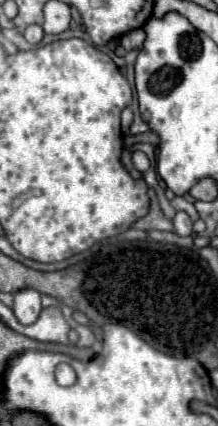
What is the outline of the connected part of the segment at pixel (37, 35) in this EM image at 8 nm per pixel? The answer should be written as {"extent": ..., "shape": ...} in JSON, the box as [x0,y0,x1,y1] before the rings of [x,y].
{"extent":[23,25,43,45],"shape":[[[29,25],[25,31],[23,31],[23,37],[29,41],[29,43],[33,43],[33,45],[37,45],[41,39],[43,39],[43,29],[39,27],[39,25]]]}

